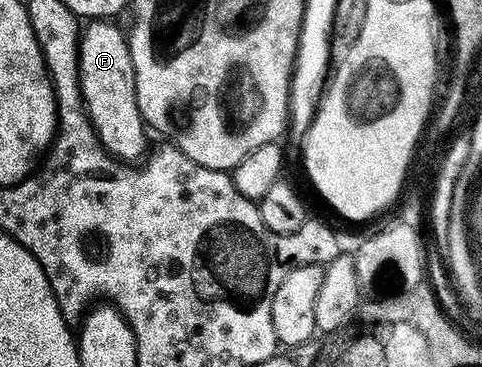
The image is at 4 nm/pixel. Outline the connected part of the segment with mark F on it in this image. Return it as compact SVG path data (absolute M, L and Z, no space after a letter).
M90 20L85 23L78 43L78 86L82 90L86 115L90 117L102 147L115 158L134 164L147 153L148 130L136 100L130 44L124 30L114 24L110 20Z

